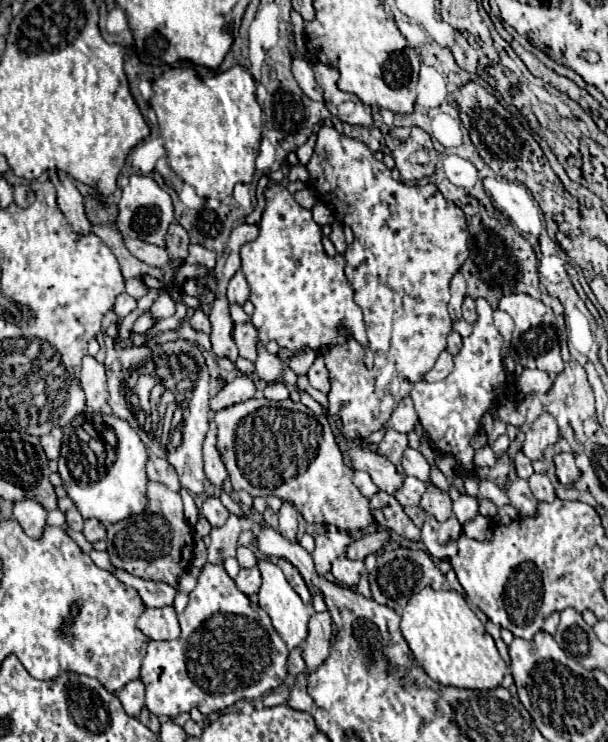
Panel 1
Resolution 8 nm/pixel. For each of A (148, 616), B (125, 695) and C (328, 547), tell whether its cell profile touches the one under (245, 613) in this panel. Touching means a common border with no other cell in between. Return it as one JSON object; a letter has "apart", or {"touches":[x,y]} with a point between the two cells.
{"A":{"touches":[168,640]},"B":{"touches":[144,690]},"C":"apart"}

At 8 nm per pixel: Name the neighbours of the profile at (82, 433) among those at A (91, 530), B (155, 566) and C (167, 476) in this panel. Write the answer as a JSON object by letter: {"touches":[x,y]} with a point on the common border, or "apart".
{"A":{"touches":[97,520]},"B":{"touches":[138,512]},"C":{"touches":[145,468]}}

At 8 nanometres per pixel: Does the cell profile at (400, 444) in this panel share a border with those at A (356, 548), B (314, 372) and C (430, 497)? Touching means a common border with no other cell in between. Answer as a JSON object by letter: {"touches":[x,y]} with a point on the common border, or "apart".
{"A":"apart","B":"apart","C":"apart"}

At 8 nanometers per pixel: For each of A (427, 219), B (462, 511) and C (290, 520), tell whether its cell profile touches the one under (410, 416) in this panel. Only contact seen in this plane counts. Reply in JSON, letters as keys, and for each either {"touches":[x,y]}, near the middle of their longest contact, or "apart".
{"A":{"touches":[395,408]},"B":"apart","C":"apart"}

